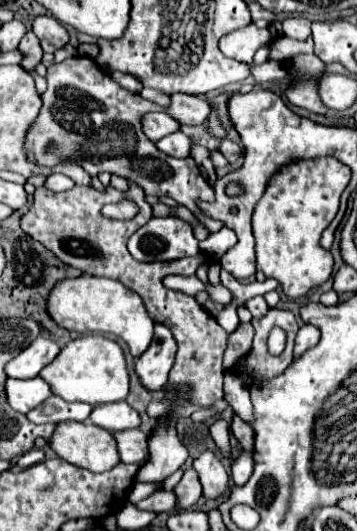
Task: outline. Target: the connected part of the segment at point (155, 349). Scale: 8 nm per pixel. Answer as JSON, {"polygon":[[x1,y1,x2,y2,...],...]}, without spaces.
{"polygon":[[166,325,154,327,150,347,136,359,134,371,148,391,160,391,168,383,168,371,174,365,176,341]]}

